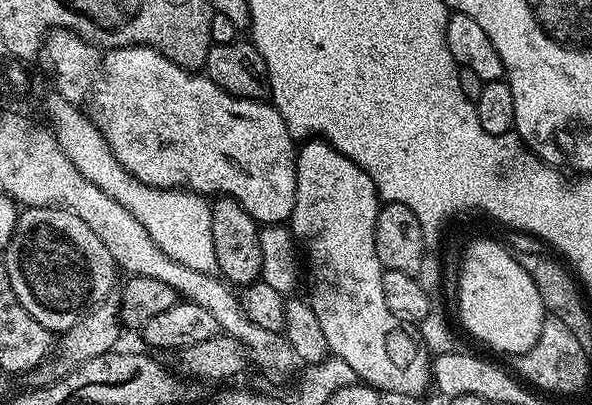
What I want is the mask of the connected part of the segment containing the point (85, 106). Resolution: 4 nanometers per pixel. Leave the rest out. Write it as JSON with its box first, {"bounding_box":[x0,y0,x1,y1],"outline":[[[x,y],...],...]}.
{"bounding_box":[41,30,297,225],"outline":[[[55,30],[46,32],[41,48],[41,60],[55,82],[54,90],[97,125],[113,157],[134,179],[150,187],[174,187],[198,191],[204,197],[236,199],[260,225],[286,224],[290,220],[297,193],[297,143],[274,103],[231,95],[206,74],[177,65],[152,47],[102,51],[72,31]]]}

